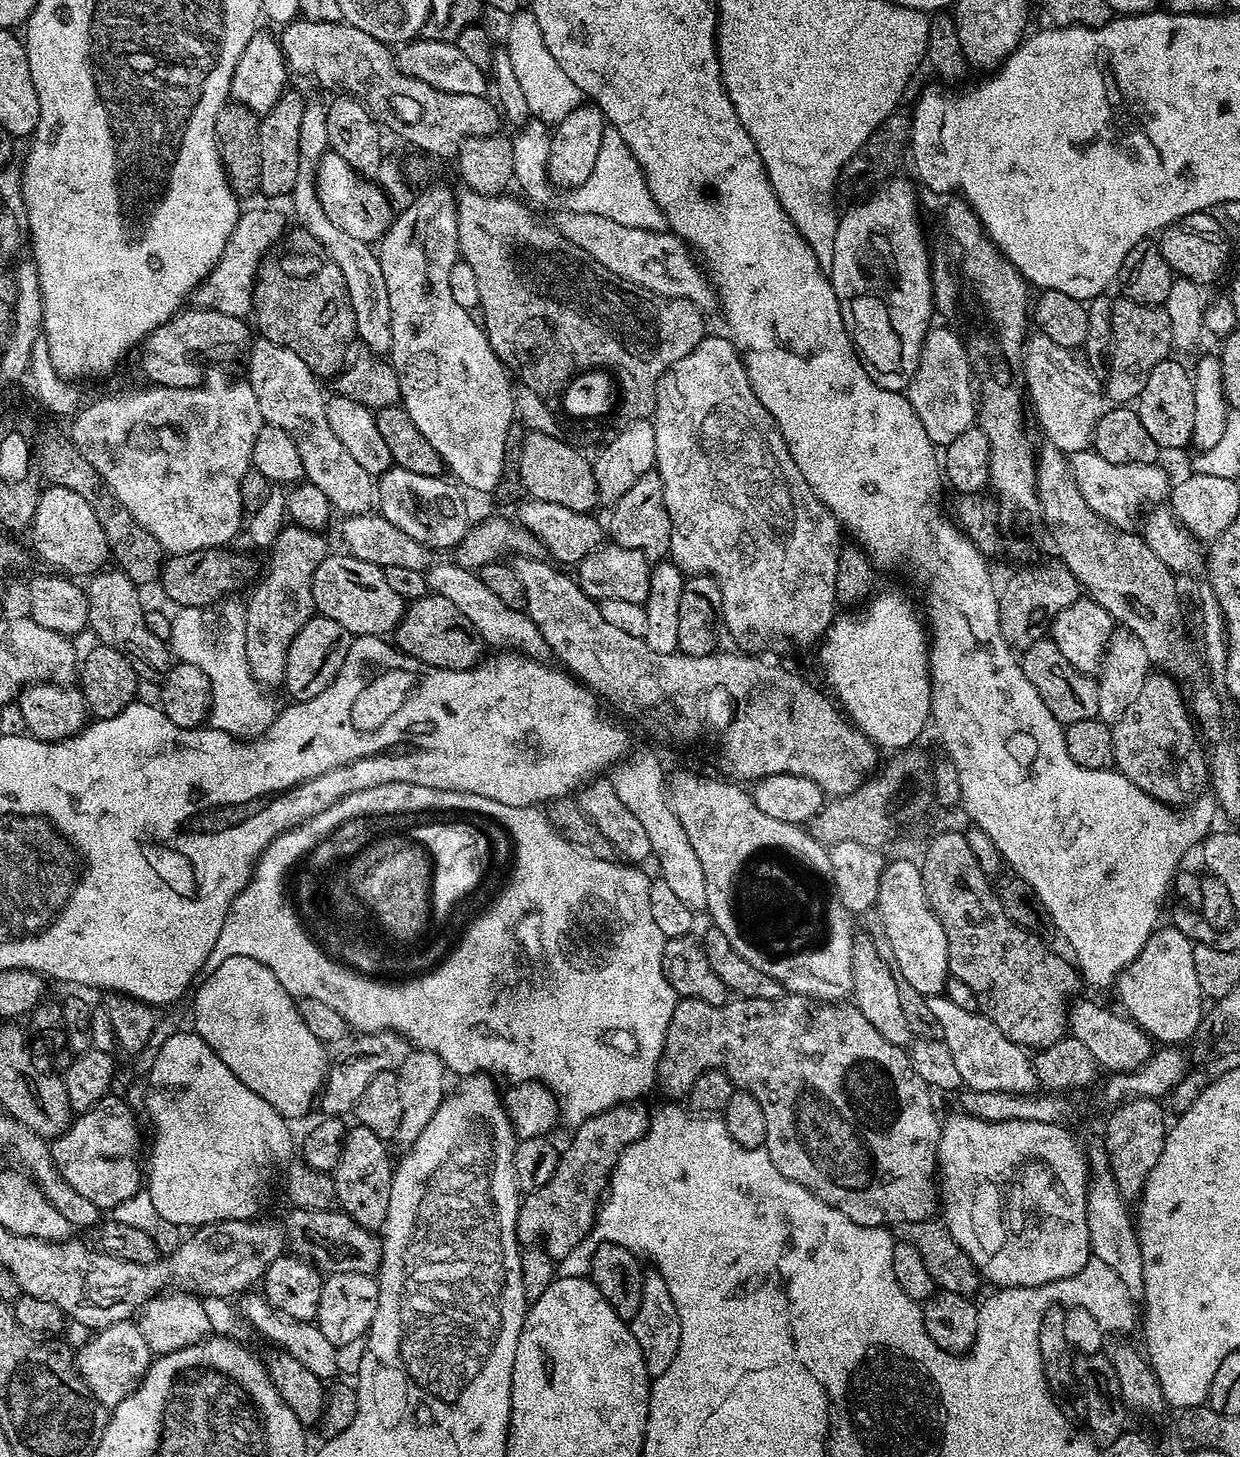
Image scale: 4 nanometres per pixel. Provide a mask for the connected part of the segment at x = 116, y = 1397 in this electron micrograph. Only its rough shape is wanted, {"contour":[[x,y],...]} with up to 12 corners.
{"contour":[[129,1320],[97,1331],[74,1360],[107,1408],[137,1389],[154,1358]]}

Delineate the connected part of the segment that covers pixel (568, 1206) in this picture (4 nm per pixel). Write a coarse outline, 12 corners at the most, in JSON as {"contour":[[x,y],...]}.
{"contour":[[649,1113],[575,1125],[554,1178],[520,1201],[516,1239],[558,1262],[589,1239]]}

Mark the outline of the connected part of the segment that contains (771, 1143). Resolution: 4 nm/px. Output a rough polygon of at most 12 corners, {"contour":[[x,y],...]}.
{"contour":[[677,999],[659,1087],[719,1068],[850,1222],[938,1212],[942,1120],[852,1002]]}

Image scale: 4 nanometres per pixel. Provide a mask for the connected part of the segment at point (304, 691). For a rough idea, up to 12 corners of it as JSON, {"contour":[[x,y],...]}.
{"contour":[[312,615],[286,654],[283,691],[293,701],[334,682],[353,635]]}

